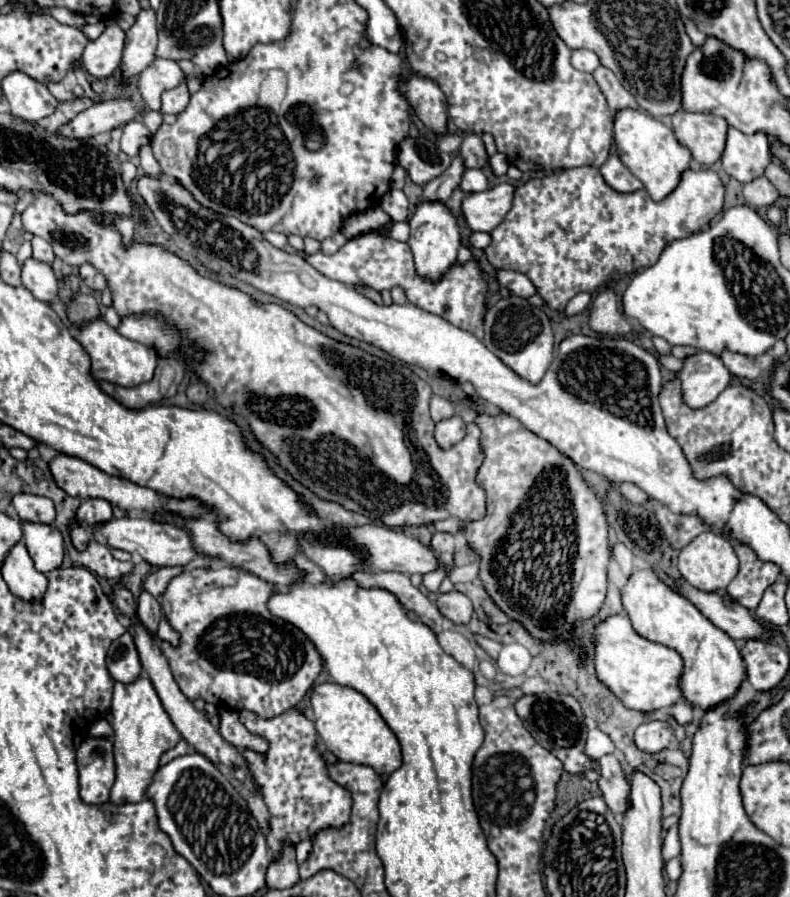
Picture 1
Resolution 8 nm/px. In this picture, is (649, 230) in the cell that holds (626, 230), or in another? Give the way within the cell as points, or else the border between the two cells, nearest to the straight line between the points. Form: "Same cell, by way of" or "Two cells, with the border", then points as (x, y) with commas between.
Same cell, by way of (640, 229), (648, 227)

